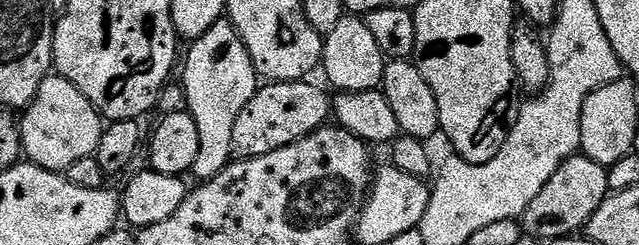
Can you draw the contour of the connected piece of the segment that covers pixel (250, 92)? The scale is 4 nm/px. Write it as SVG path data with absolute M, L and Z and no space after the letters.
M220 19L209 31L190 42L187 62L183 65L183 96L186 112L197 123L197 136L201 148L197 150L197 163L191 173L199 176L200 182L213 179L233 160L233 123L237 115L245 111L245 103L261 88L261 78L253 67L253 59L233 23Z

